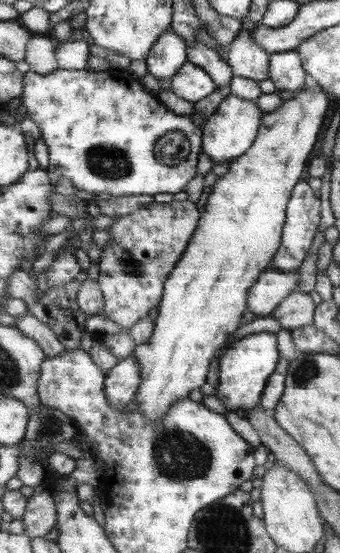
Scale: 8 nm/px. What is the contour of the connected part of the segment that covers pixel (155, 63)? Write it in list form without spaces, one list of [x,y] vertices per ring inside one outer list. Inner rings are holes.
[[[174,30],[164,33],[154,45],[154,49],[146,59],[149,71],[156,79],[175,77],[179,70],[189,62],[188,45]]]

